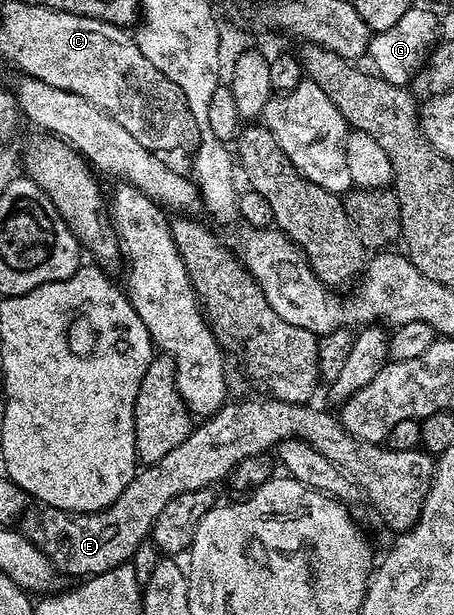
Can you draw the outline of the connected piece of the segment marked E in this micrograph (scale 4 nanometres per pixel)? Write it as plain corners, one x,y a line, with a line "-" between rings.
276,398
268,399
237,400
234,404
233,401
226,402
213,416
202,419
186,440
175,446
175,450
163,454
159,462
144,465
125,487
123,494
119,494
119,498
115,498
115,502
111,502
111,506
107,506
102,512
70,514
58,508
42,507
42,512
33,524
33,532
31,531
33,543
53,563
53,567
62,577
88,578
110,572
113,568
132,561
136,548
150,537
155,518
163,510
163,506
167,506
167,502
171,502
179,494
214,486
213,484
219,483
228,472
232,473
238,462
252,461
252,456
257,456
268,448
269,451
276,449
284,440
296,439
307,442
316,452
323,454
327,462
331,462
339,471
345,473
364,496
366,494
373,503
374,510
381,515
382,522
393,531
393,534
407,532
417,523
423,510
423,502
427,498
427,490
433,481
435,460
430,453
424,450
395,450
379,444
368,444
341,427
336,415
328,416
309,404
288,404

